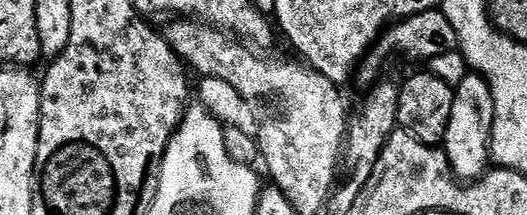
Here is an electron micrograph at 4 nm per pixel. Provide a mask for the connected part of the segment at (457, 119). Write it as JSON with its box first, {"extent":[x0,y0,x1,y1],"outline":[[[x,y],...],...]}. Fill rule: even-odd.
{"extent":[444,73,494,181],"outline":[[[467,73],[464,81],[454,88],[452,117],[444,140],[444,150],[454,174],[462,181],[482,178],[492,163],[490,134],[494,128],[494,98],[490,83],[477,73]]]}

